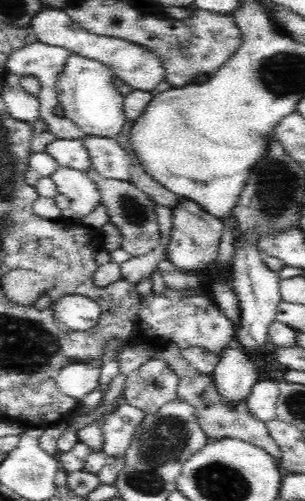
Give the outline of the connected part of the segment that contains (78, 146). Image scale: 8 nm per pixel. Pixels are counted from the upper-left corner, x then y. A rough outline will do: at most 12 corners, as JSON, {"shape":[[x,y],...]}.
{"shape":[[84,138],[57,139],[47,146],[61,168],[95,169]]}

